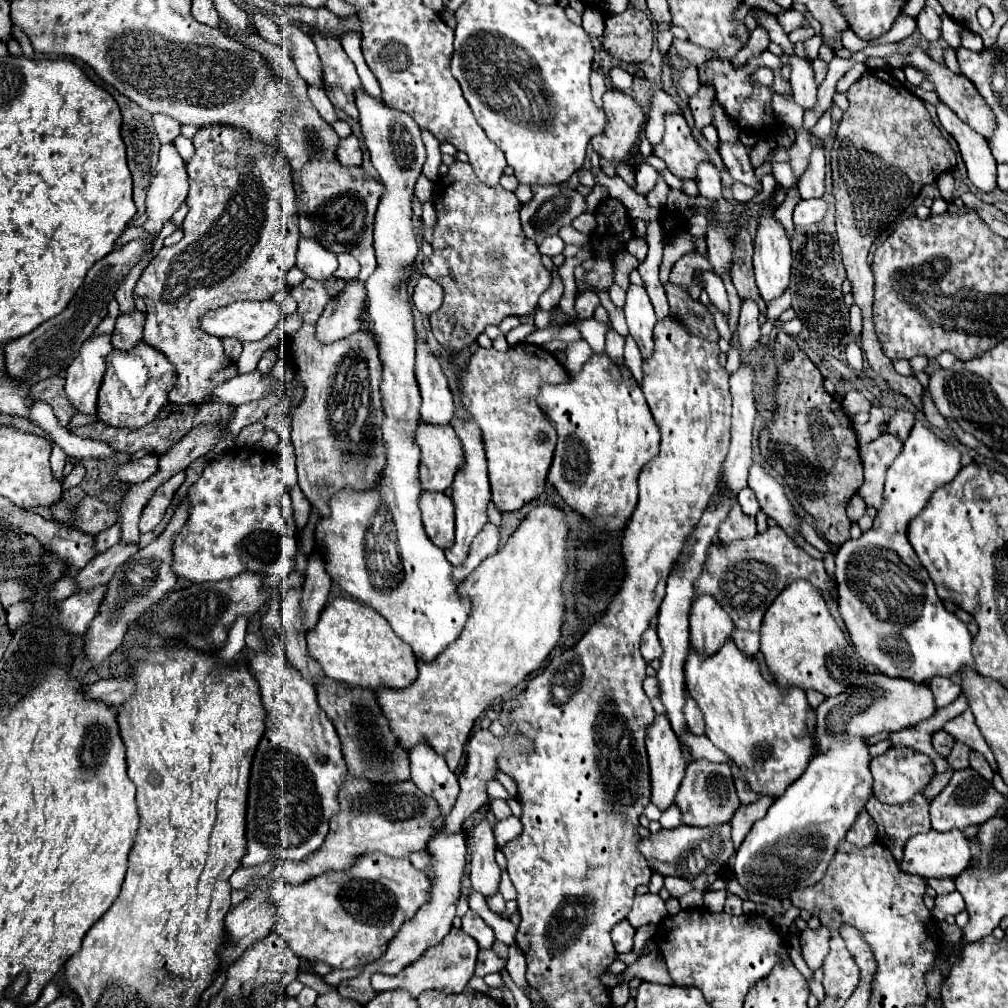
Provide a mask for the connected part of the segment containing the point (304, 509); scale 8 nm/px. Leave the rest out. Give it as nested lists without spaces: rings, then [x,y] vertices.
[[[293,486],[291,490],[291,500],[293,500],[293,510],[295,510],[295,518],[297,518],[297,530],[299,534],[303,532],[303,528],[309,522],[309,512],[311,512],[311,504],[305,498],[305,494],[301,492],[299,486]]]

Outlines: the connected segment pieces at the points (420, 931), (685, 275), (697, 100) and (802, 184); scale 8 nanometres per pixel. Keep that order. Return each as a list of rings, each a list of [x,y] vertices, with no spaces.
[[[439,832],[429,840],[427,850],[433,856],[433,872],[437,874],[431,880],[431,900],[429,900],[429,904],[425,904],[411,920],[407,920],[401,926],[399,934],[389,942],[387,952],[379,960],[375,960],[371,966],[367,966],[367,970],[359,978],[347,980],[343,984],[343,988],[339,988],[341,996],[349,996],[349,998],[355,998],[361,1004],[367,1004],[377,994],[373,988],[369,988],[371,986],[369,978],[371,978],[373,972],[385,972],[385,974],[401,972],[401,968],[415,962],[427,948],[439,944],[447,936],[447,932],[451,930],[451,922],[455,918],[455,904],[457,904],[457,898],[461,894],[459,882],[461,882],[463,868],[465,868],[465,854],[467,854],[465,836],[463,834],[443,834],[443,832]]]
[[[687,252],[685,256],[681,256],[681,258],[675,262],[669,280],[671,280],[673,284],[681,286],[681,288],[691,286],[691,282],[693,282],[693,272],[695,272],[697,268],[701,268],[701,270],[711,270],[711,266],[709,266],[709,262],[707,262],[705,256],[699,256],[697,252]]]
[[[701,86],[699,94],[689,98],[689,108],[695,118],[695,130],[701,132],[705,126],[711,124],[711,102],[715,100],[715,94],[711,86]]]
[[[813,150],[813,158],[811,158],[811,168],[800,177],[798,182],[798,190],[802,199],[821,198],[825,192],[825,156],[823,150]]]

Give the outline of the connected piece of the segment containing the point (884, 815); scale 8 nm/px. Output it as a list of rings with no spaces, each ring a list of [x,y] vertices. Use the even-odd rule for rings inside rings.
[[[919,792],[905,804],[883,804],[871,794],[865,806],[879,828],[877,840],[891,850],[899,866],[901,866],[901,856],[907,840],[919,832],[931,830],[929,804],[931,804],[931,798]]]

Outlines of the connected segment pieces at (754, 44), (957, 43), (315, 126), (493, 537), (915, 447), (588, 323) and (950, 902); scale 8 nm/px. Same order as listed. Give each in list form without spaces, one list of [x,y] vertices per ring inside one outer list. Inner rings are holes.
[[[757,26],[753,32],[751,32],[751,38],[749,38],[749,42],[747,42],[747,46],[741,50],[741,54],[737,54],[735,56],[735,64],[745,64],[749,58],[753,58],[753,56],[757,56],[761,50],[765,50],[767,48],[767,44],[769,44],[769,34],[765,32],[765,28],[761,28],[761,26]]]
[[[941,16],[943,20],[943,40],[951,46],[951,48],[961,48],[961,30],[955,30],[957,28],[957,22],[953,22],[949,16]]]
[[[225,22],[219,24],[219,28],[227,34],[231,34],[233,38],[237,38],[239,42],[243,42],[245,46],[255,48],[257,52],[261,52],[267,60],[269,66],[275,70],[277,76],[281,76],[283,80],[287,80],[293,86],[293,92],[297,96],[297,100],[303,102],[303,108],[299,110],[297,116],[293,118],[281,118],[283,128],[279,134],[279,148],[285,152],[289,164],[291,164],[291,174],[293,174],[293,184],[295,184],[295,192],[297,192],[297,218],[299,218],[299,232],[303,238],[311,238],[317,240],[323,248],[327,248],[333,254],[351,254],[359,260],[361,264],[361,272],[359,272],[359,280],[367,280],[373,270],[375,270],[375,252],[373,252],[373,222],[375,222],[375,210],[377,210],[377,202],[383,194],[383,184],[379,180],[375,180],[363,166],[359,168],[345,168],[339,160],[337,160],[337,144],[339,144],[339,136],[337,132],[317,114],[317,110],[311,106],[309,98],[307,98],[307,84],[305,80],[301,80],[299,72],[295,70],[295,64],[287,58],[287,54],[273,42],[263,40],[261,36],[241,36],[237,32],[233,32],[231,28],[225,26]]]
[[[491,522],[485,524],[485,528],[481,530],[481,534],[473,540],[473,546],[471,546],[467,562],[461,568],[453,568],[453,578],[457,582],[465,580],[465,576],[471,570],[475,570],[483,558],[493,556],[499,550],[499,542],[501,542],[501,528],[495,526],[495,524],[491,524]]]
[[[917,420],[905,440],[903,452],[887,468],[885,502],[875,516],[873,528],[859,540],[847,540],[835,554],[839,614],[847,626],[849,640],[867,664],[873,664],[887,676],[925,682],[933,676],[949,678],[959,674],[963,666],[975,668],[971,654],[973,638],[965,622],[945,610],[933,580],[907,540],[909,520],[917,516],[929,496],[939,486],[951,482],[959,470],[961,452]]]
[[[589,318],[578,320],[575,322],[575,326],[579,328],[579,332],[581,332],[581,336],[589,342],[589,346],[591,346],[591,350],[593,352],[603,352],[605,350],[605,336],[607,336],[607,332],[611,330],[611,324],[603,324],[603,322],[597,322],[596,319]]]
[[[953,892],[953,894],[945,894],[945,896],[937,896],[935,898],[935,908],[931,910],[931,914],[935,916],[937,922],[945,920],[945,916],[949,914],[959,914],[963,910],[965,902],[961,898],[959,892]]]

